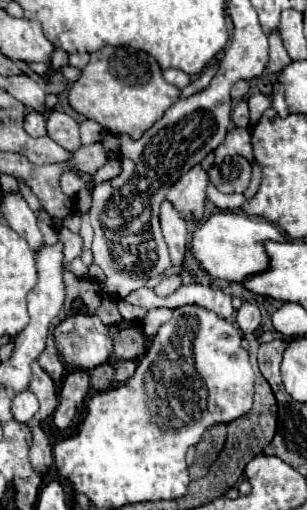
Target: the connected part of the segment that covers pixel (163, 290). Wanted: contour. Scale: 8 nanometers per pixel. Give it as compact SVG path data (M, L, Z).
M175 275L175 277L163 279L153 291L155 291L155 295L159 295L159 297L167 297L167 295L175 293L179 287L181 287L181 275Z

